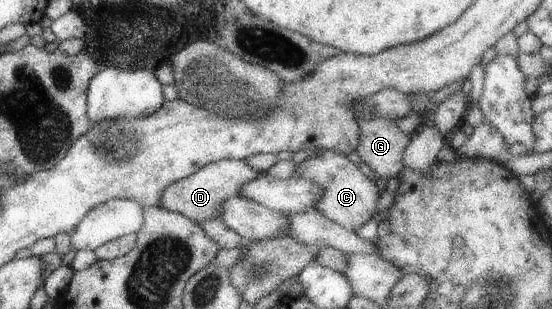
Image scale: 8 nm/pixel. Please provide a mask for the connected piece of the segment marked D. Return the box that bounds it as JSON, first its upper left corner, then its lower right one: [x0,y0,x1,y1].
[159,159,267,224]

